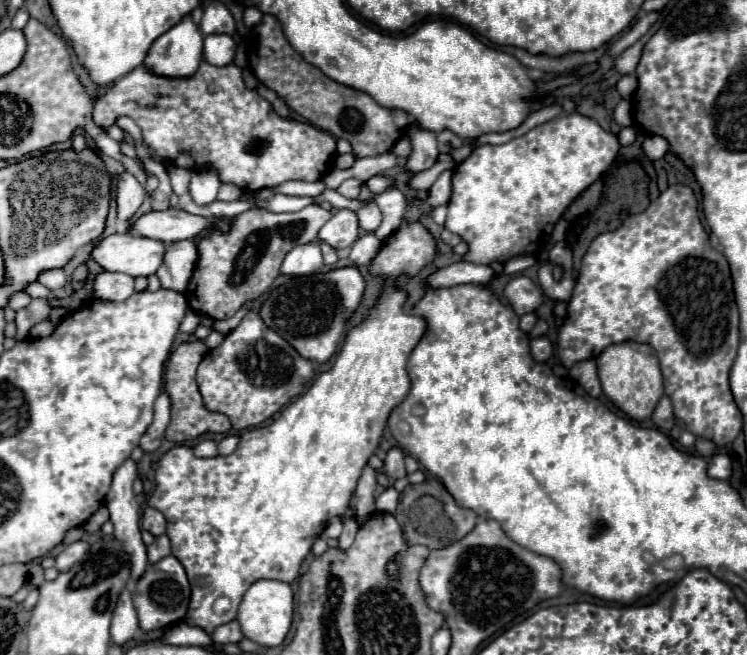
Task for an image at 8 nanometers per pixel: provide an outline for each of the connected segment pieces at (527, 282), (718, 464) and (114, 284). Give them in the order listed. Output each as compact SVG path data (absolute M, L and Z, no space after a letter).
M517 276L517 278L509 280L503 294L519 316L523 316L527 312L535 312L541 304L541 288L535 286L533 280L525 278L525 276Z
M715 454L709 460L709 476L719 478L719 480L729 480L731 478L731 458L727 454Z
M101 272L95 278L95 298L101 300L127 300L135 292L133 278L127 274L115 274L115 272Z

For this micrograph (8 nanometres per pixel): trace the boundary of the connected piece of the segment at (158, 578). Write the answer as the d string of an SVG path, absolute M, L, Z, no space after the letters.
M167 556L155 564L149 564L143 578L133 588L133 604L135 604L139 626L143 632L159 630L159 628L165 628L169 624L183 620L189 608L189 600L191 600L189 580L181 562L175 556Z

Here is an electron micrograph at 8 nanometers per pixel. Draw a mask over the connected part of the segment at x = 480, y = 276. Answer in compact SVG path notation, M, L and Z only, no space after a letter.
M457 262L457 264L451 264L451 266L435 272L429 278L429 284L433 288L459 286L459 284L489 284L493 278L495 278L495 272L489 266L471 264L471 262Z

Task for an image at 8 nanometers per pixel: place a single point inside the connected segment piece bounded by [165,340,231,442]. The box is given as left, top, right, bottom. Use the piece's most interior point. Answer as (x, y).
(189, 418)

